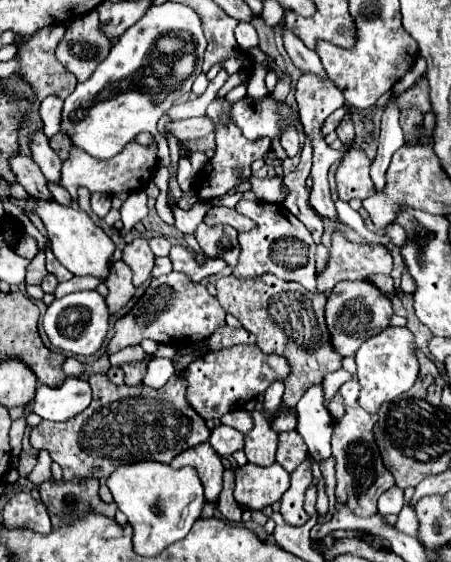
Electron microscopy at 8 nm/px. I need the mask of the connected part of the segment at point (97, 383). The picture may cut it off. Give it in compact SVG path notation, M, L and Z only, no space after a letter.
M176 370L170 380L162 388L150 388L146 384L136 386L114 386L106 374L90 374L88 382L92 382L92 404L66 422L50 422L42 420L38 426L30 432L30 442L36 450L46 448L54 462L58 462L64 470L64 480L74 478L108 478L112 470L118 464L128 464L136 460L156 460L170 464L174 456L184 452L186 448L192 448L200 442L206 442L210 436L210 428L206 426L206 420L188 404L186 400L186 388L188 382L184 378L184 370Z

